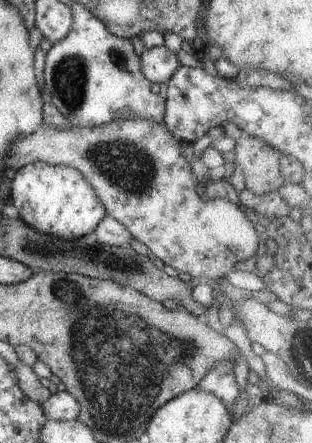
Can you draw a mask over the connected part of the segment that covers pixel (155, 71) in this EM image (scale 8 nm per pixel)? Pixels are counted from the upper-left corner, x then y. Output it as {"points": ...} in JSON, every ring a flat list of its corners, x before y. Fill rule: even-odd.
{"points":[[155,46,145,51,140,56,143,74,154,83,167,82,176,68,180,67,176,53,163,46]]}

